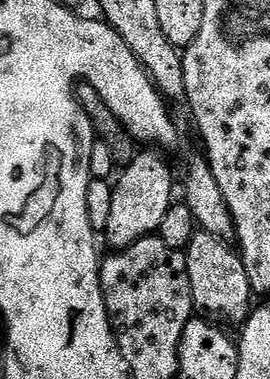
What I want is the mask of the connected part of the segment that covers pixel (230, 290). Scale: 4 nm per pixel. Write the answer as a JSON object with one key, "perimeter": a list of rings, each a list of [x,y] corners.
{"perimeter":[[[198,232],[190,240],[184,255],[186,256],[186,268],[190,272],[193,307],[205,319],[215,320],[220,324],[247,322],[248,315],[254,309],[254,295],[239,253],[227,241],[219,239],[218,236]]]}

